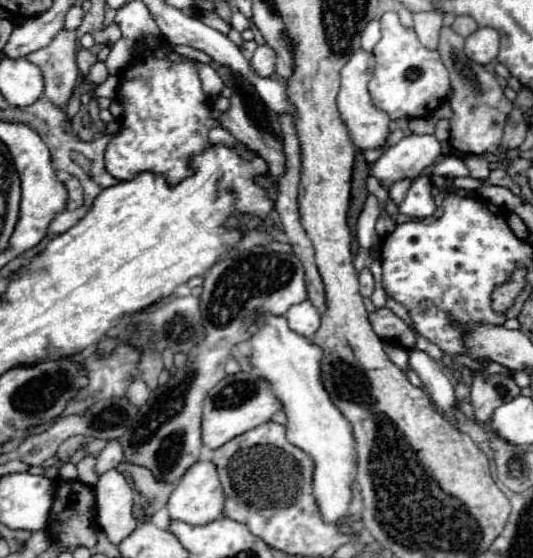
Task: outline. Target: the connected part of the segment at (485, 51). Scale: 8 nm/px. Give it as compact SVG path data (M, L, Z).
M491 27L477 29L473 35L469 35L465 39L465 53L475 63L487 65L487 63L495 61L497 53L499 53L499 41L501 41L501 37L495 29L491 29Z

